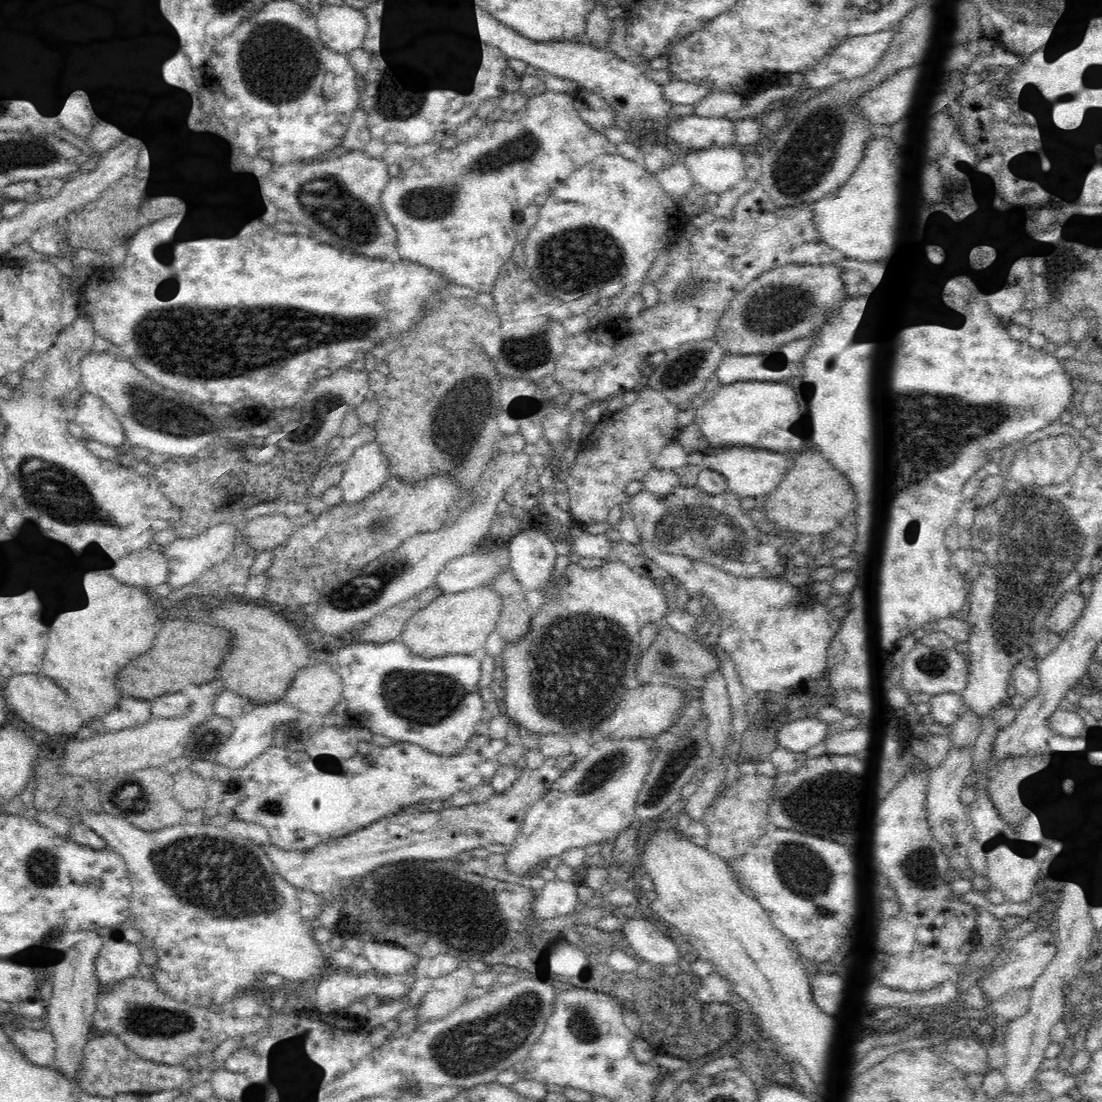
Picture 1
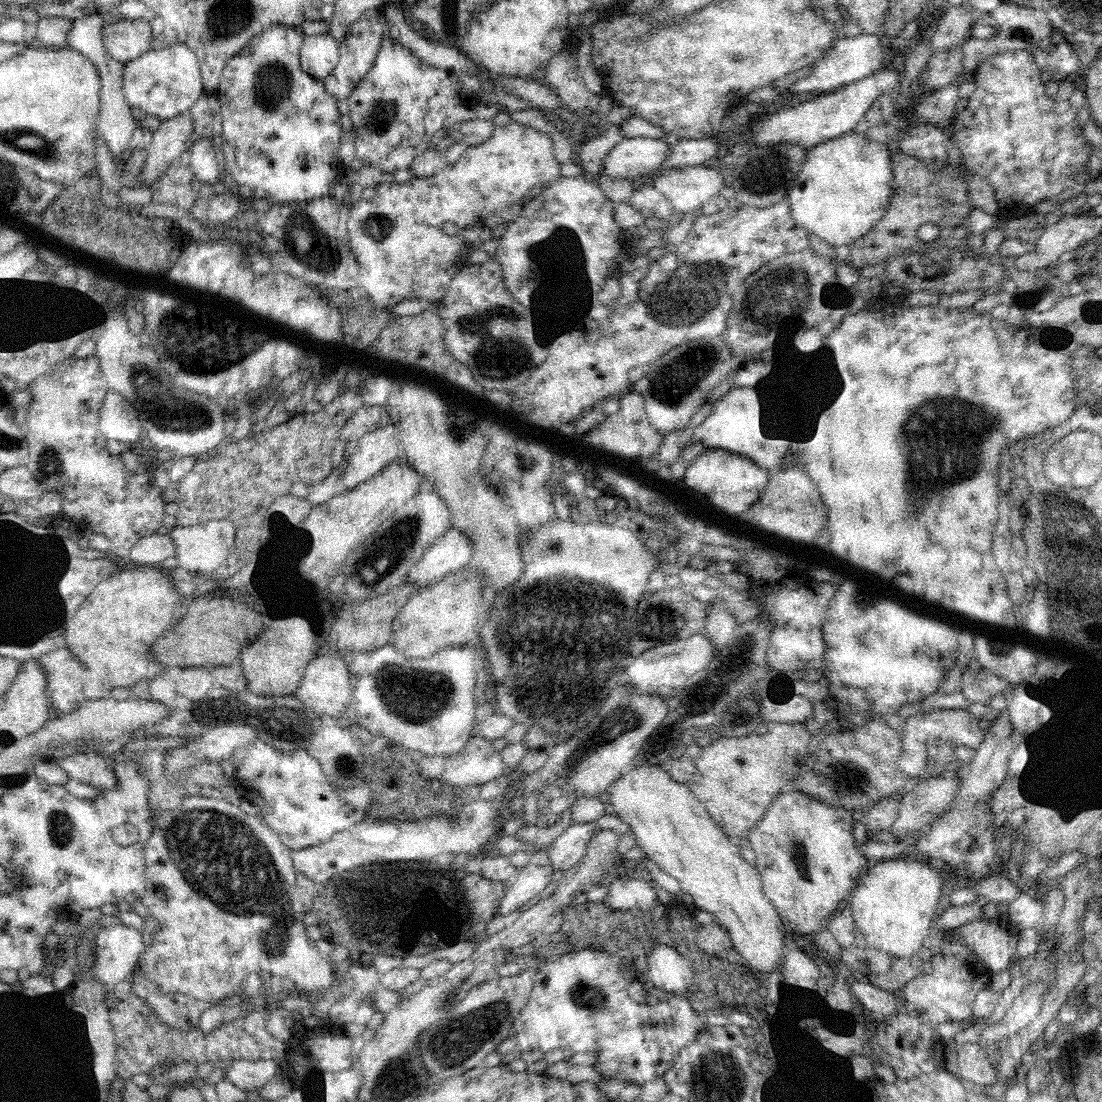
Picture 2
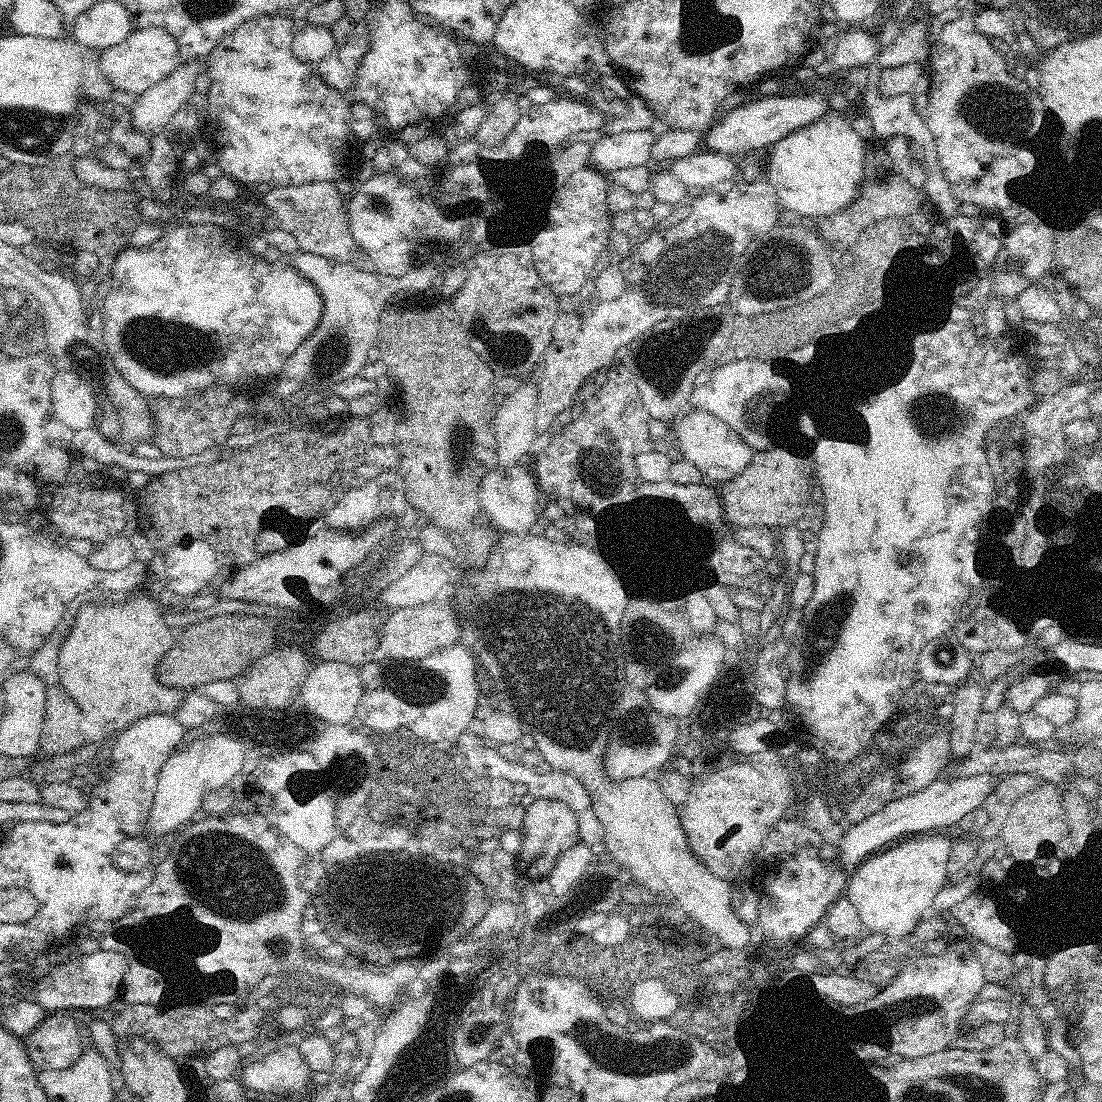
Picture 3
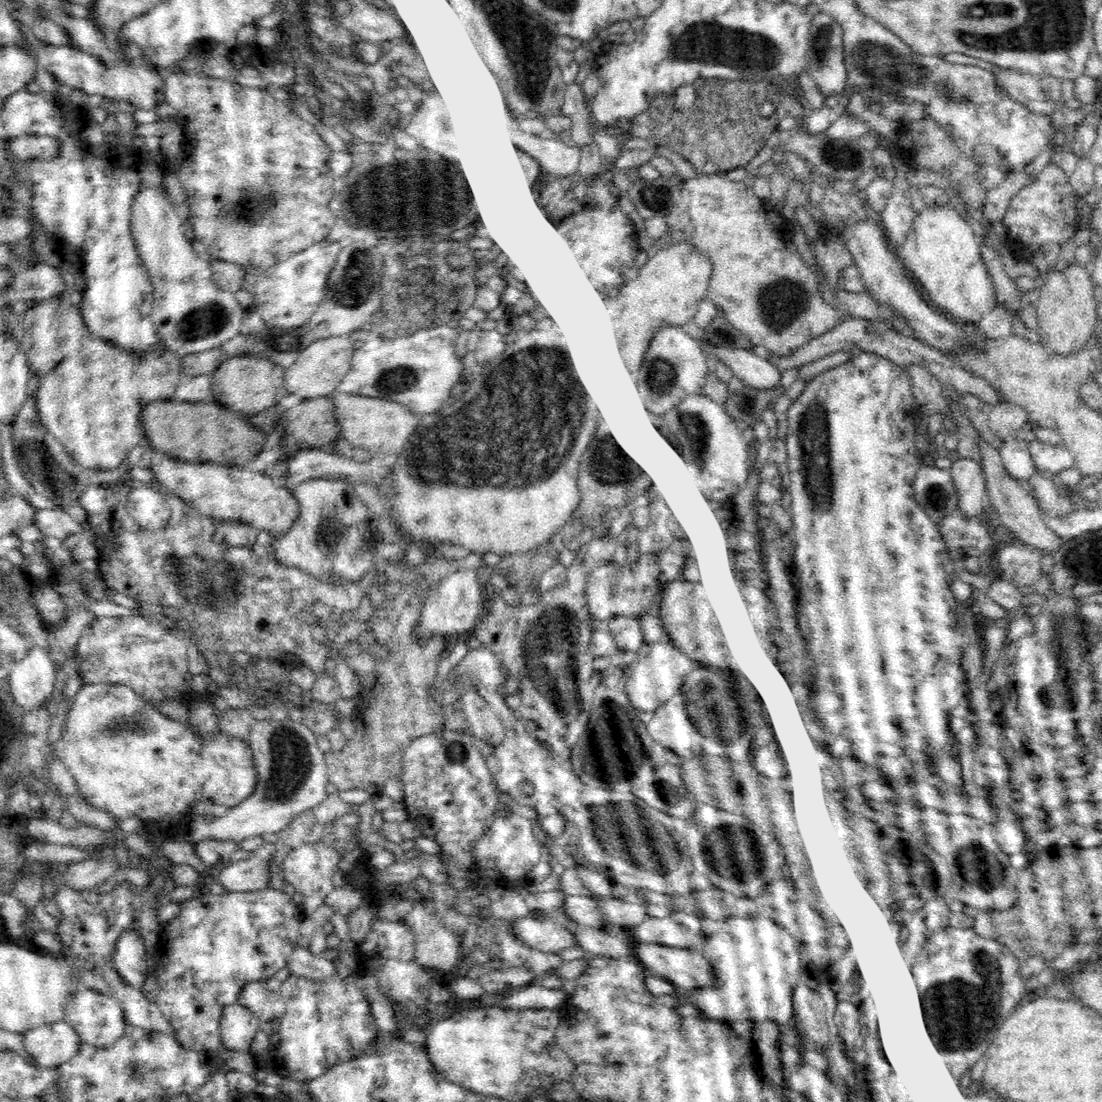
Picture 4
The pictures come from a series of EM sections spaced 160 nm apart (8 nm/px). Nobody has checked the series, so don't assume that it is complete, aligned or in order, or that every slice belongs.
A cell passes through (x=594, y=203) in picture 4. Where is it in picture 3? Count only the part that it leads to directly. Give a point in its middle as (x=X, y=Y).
(x=550, y=828)

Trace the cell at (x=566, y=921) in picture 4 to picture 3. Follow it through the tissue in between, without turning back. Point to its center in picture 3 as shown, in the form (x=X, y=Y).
(x=676, y=144)

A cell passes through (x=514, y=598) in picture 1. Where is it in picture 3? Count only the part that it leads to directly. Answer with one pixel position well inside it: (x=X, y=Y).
(x=446, y=394)

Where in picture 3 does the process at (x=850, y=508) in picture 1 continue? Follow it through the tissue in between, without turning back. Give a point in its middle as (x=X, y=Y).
(x=773, y=491)

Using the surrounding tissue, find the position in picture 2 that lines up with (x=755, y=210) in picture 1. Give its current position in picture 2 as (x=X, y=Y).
(x=723, y=229)

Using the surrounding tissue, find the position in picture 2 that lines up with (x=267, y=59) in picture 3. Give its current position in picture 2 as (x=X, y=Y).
(x=276, y=76)

